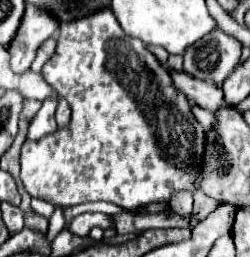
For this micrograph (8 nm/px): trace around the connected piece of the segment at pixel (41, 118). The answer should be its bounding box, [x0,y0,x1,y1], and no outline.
[27,103,57,139]

